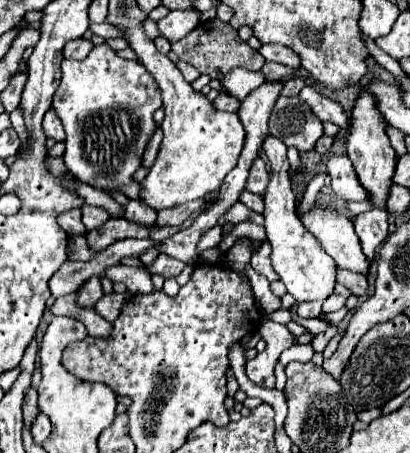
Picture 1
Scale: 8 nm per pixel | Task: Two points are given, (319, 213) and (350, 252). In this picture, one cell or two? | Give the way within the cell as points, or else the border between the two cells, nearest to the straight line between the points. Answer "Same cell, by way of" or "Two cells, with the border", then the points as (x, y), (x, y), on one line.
Same cell, by way of (350, 251)

